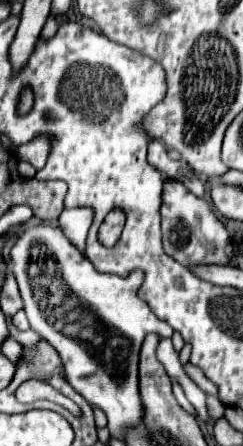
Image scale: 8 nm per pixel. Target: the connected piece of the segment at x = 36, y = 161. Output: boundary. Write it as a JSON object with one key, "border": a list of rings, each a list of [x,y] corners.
{"border":[[[42,137],[42,139],[34,139],[32,143],[26,143],[26,145],[20,145],[18,147],[18,159],[24,159],[28,161],[36,171],[40,171],[48,159],[48,139]]]}

